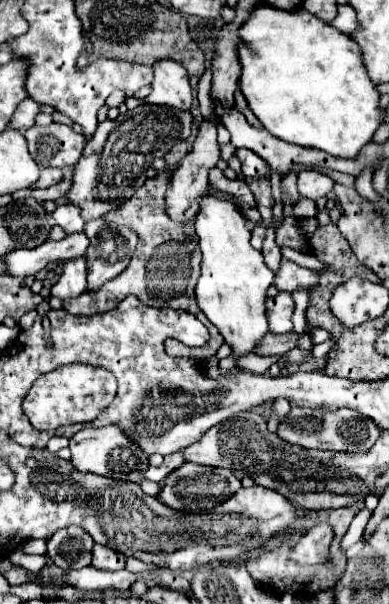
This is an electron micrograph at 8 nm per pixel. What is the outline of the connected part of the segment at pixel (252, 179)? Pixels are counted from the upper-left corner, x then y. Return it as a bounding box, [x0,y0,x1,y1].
[236,150,274,220]

